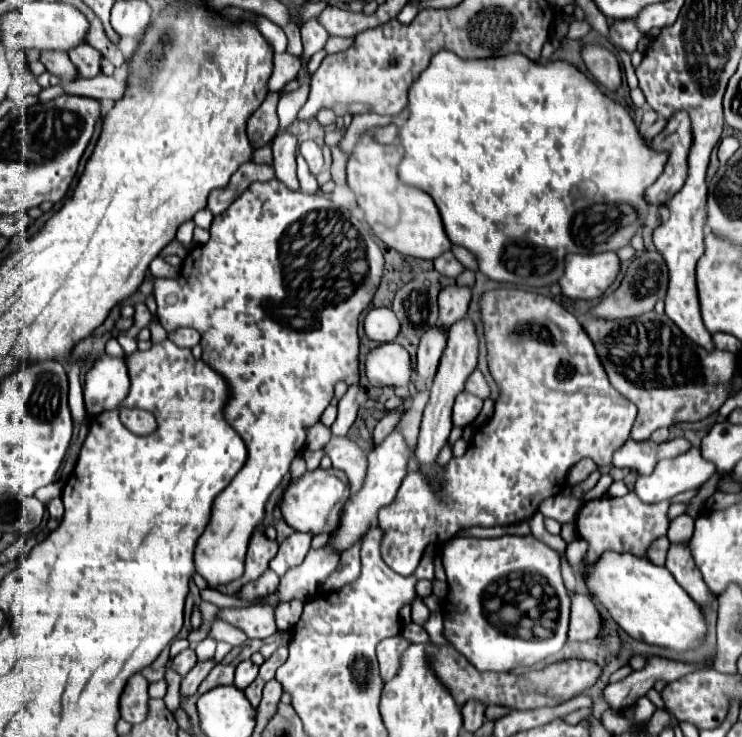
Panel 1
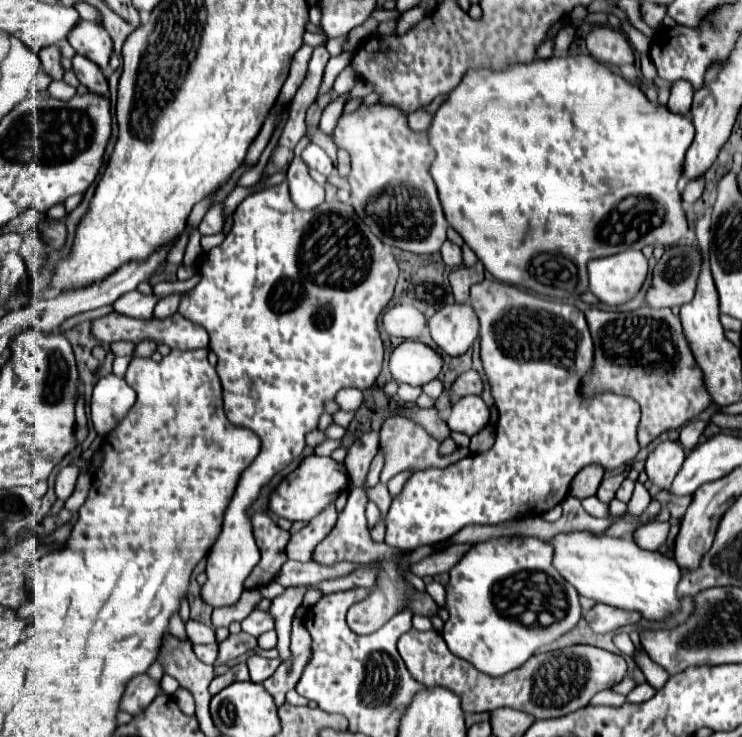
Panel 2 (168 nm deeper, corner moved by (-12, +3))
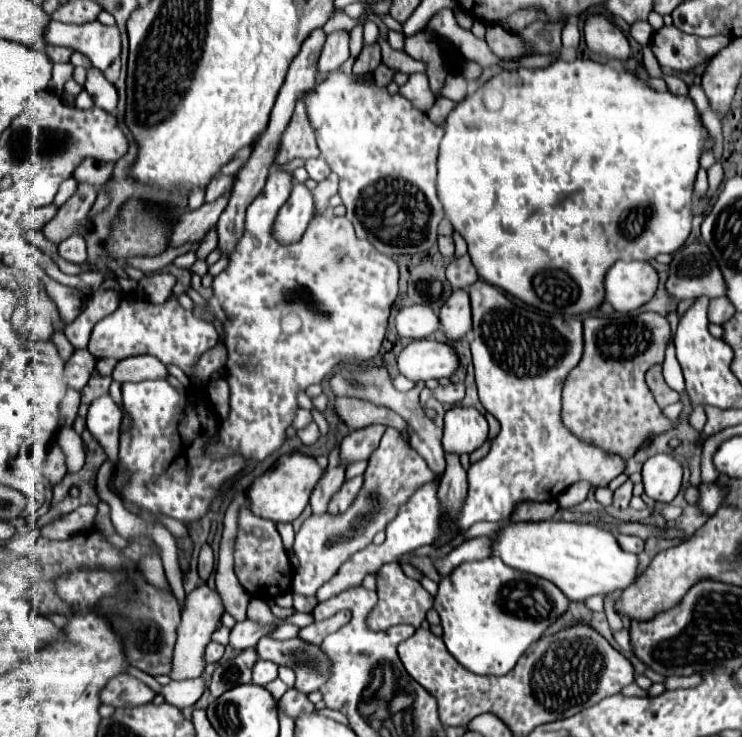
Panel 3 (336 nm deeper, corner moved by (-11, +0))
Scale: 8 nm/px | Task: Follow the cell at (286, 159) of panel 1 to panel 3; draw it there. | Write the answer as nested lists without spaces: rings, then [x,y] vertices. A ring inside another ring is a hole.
[[[293,181],[291,195],[275,219],[273,227],[275,237],[281,243],[297,241],[303,235],[307,223],[313,219],[313,213],[315,213],[315,201],[311,189],[307,189],[303,183]]]

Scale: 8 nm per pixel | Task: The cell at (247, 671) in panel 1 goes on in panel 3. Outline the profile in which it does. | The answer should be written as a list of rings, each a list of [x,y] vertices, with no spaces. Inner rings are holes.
[[[257,661],[253,667],[253,683],[255,685],[267,685],[277,677],[277,665],[271,661]]]

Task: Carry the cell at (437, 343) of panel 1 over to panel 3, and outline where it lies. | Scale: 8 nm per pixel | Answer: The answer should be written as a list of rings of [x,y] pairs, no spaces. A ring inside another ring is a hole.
[[[453,291],[439,311],[439,321],[449,341],[459,341],[471,331],[471,305],[467,291]]]

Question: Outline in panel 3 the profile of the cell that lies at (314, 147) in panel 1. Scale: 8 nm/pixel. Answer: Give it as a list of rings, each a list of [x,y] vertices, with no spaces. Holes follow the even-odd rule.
[[[323,157],[307,159],[307,161],[305,161],[305,169],[307,169],[307,173],[309,173],[309,177],[311,177],[313,181],[323,181],[323,179],[327,179],[327,175],[331,173],[331,169],[327,167],[327,163],[325,163]]]

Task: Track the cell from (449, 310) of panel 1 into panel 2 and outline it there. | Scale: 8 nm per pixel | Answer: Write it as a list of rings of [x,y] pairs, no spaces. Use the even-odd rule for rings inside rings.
[[[476,262],[474,266],[458,266],[450,272],[450,286],[454,292],[456,302],[464,304],[470,298],[470,286],[484,280],[484,266],[482,262]]]

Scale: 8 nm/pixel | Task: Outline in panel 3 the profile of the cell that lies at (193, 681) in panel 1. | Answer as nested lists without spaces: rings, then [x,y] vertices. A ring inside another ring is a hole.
[[[245,619],[243,623],[237,623],[233,629],[231,629],[231,635],[229,635],[229,647],[231,649],[237,649],[237,651],[245,651],[249,647],[255,647],[257,641],[267,635],[269,631],[273,631],[275,627],[259,627],[257,623]]]

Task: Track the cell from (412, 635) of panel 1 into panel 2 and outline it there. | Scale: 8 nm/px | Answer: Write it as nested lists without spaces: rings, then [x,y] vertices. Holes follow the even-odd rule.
[[[496,538],[472,546],[460,562],[450,570],[450,582],[446,584],[446,604],[450,618],[444,624],[444,640],[452,654],[468,660],[480,672],[488,676],[504,676],[510,670],[520,668],[540,646],[554,642],[562,634],[570,632],[582,618],[578,592],[552,568],[552,546],[538,538]]]

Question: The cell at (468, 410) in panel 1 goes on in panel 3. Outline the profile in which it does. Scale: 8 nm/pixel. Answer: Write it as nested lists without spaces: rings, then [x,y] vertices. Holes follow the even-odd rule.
[[[455,405],[445,413],[443,449],[451,453],[473,453],[487,439],[487,421],[475,407]]]

